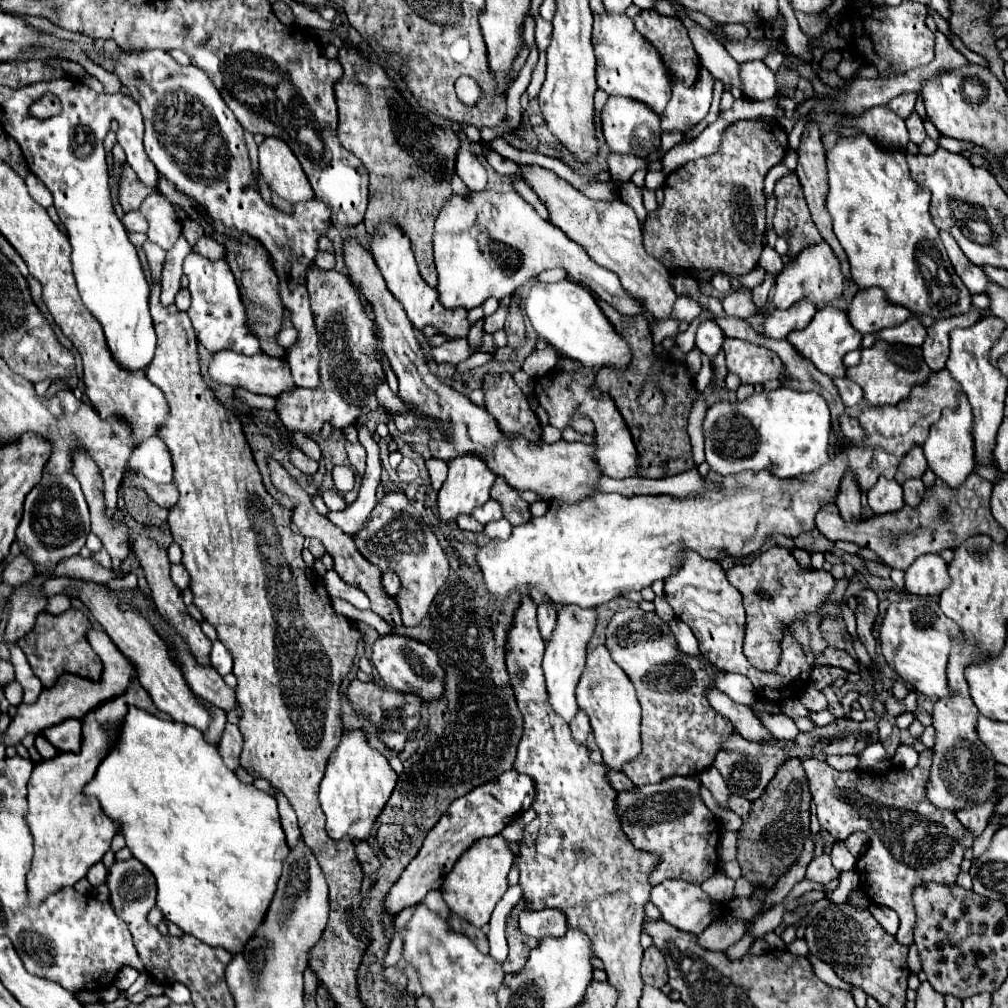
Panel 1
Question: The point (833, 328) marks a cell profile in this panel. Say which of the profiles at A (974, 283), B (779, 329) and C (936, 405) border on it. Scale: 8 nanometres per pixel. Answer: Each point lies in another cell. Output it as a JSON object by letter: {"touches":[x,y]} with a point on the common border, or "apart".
{"A":"apart","B":{"touches":[804,327]},"C":"apart"}

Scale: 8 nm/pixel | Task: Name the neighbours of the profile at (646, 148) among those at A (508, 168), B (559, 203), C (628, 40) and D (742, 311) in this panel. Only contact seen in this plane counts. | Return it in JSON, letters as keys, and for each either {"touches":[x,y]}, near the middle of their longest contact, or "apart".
{"A":"apart","B":"apart","C":{"touches":[638,100]},"D":"apart"}

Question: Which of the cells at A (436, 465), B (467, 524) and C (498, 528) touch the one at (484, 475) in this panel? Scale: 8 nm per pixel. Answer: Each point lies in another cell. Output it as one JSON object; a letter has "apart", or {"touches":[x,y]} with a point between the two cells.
{"A":{"touches":[445,478]},"B":{"touches":[462,515]},"C":"apart"}

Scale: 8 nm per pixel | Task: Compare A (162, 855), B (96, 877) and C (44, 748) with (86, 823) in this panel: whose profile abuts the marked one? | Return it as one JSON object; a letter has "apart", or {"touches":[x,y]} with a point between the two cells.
{"A":{"touches":[109,752]},"B":{"touches":[90,867]},"C":{"touches":[52,757]}}

